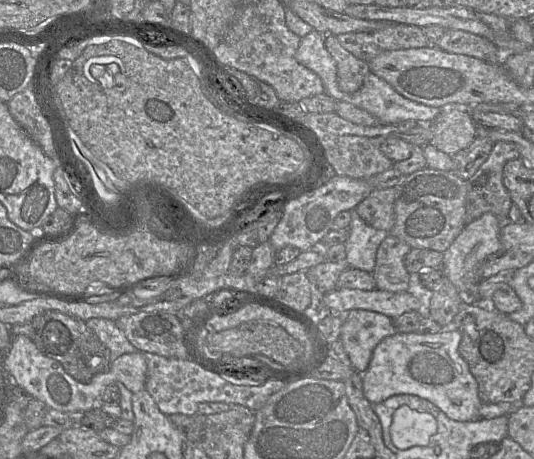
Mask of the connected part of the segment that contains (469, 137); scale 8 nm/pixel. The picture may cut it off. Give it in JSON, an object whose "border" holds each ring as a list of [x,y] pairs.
{"border":[[[449,104],[431,121],[430,145],[450,156],[467,148],[477,136],[477,127],[470,115],[470,106]]]}

